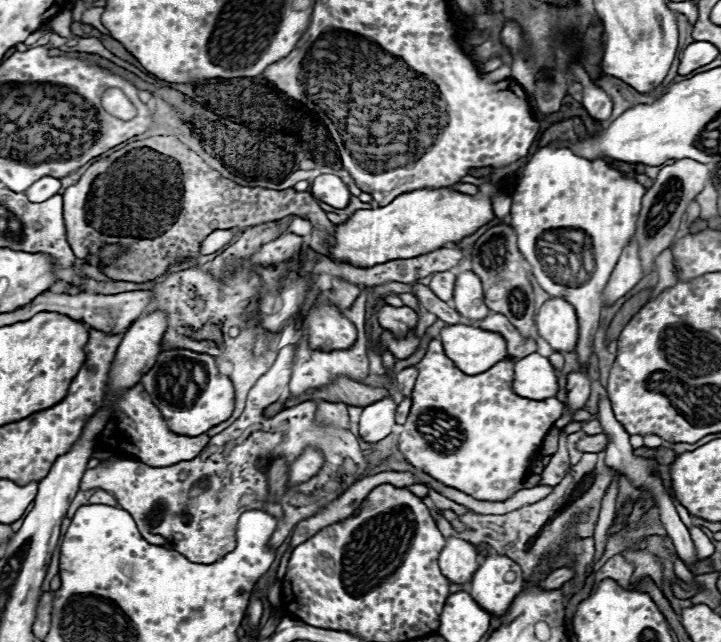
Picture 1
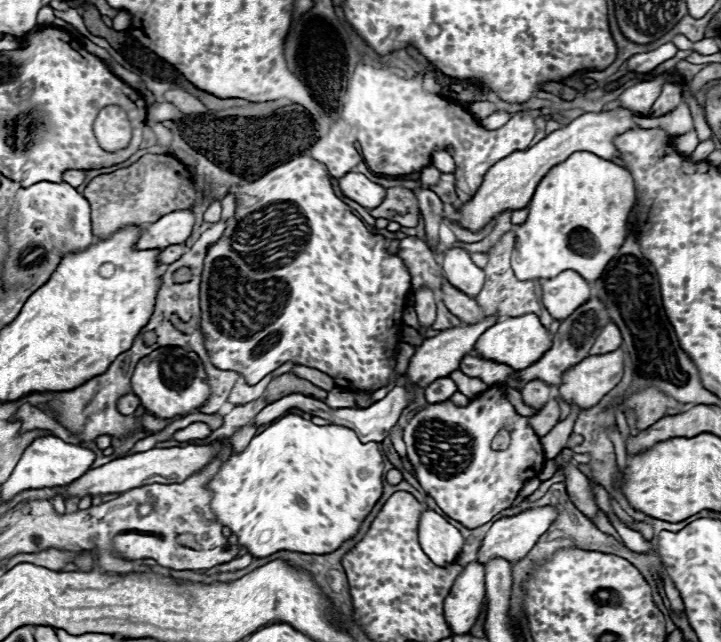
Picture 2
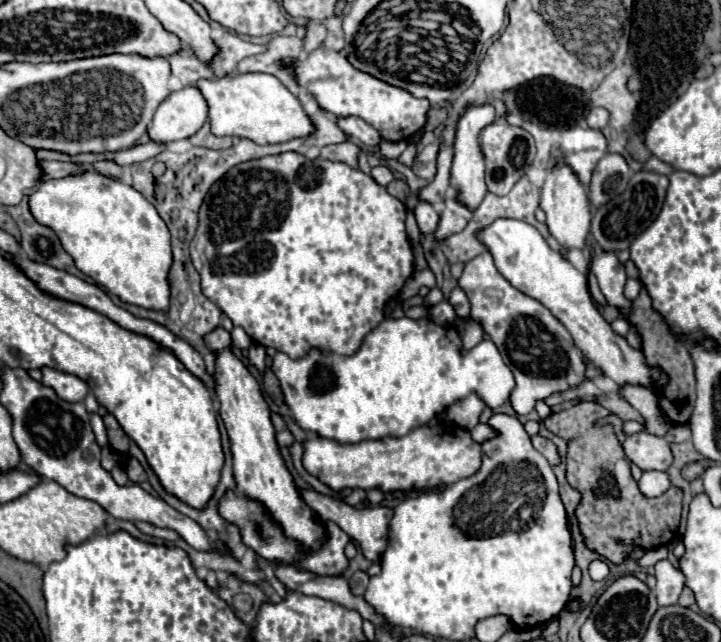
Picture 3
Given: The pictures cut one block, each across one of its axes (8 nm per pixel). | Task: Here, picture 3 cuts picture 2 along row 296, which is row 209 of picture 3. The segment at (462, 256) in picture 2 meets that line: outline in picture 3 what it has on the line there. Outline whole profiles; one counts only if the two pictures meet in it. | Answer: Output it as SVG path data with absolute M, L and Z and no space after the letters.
M472 104L464 108L456 122L456 138L454 138L454 162L452 162L452 184L458 190L458 200L466 204L470 210L476 210L486 194L484 182L484 154L478 144L480 132L494 122L494 106L492 104Z

